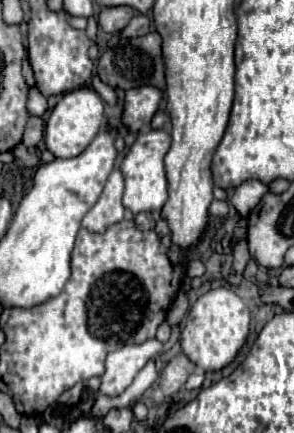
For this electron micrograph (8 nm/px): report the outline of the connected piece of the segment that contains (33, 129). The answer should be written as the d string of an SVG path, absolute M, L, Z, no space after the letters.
M31 116L31 118L27 120L27 126L25 126L23 144L25 144L27 148L37 146L37 142L41 140L41 136L43 136L43 120L37 118L37 116Z

